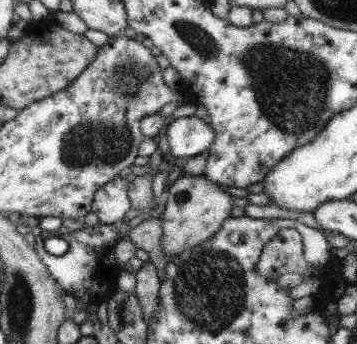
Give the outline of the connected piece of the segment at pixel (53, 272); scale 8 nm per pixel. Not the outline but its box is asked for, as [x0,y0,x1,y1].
[34,224,122,306]

